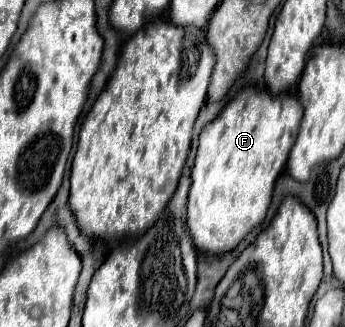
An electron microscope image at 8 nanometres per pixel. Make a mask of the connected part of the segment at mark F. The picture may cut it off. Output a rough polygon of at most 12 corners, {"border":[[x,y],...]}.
{"border":[[245,87],[203,127],[199,251],[261,225],[297,139],[295,95]]}

